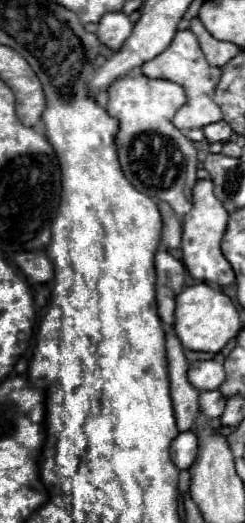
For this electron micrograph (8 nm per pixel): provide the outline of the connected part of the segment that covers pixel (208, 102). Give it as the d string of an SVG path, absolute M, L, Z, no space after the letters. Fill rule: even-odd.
M187 29L187 31L177 31L175 39L171 41L171 45L161 53L157 55L155 59L147 61L141 65L141 71L143 75L151 77L151 79L167 79L167 81L173 81L177 85L181 85L187 93L187 103L177 111L175 119L173 119L173 125L181 131L185 129L201 129L209 123L215 123L215 121L221 121L223 119L223 113L221 109L217 107L217 103L213 101L213 95L215 95L215 87L221 79L221 69L219 67L211 67L197 43L197 37Z

